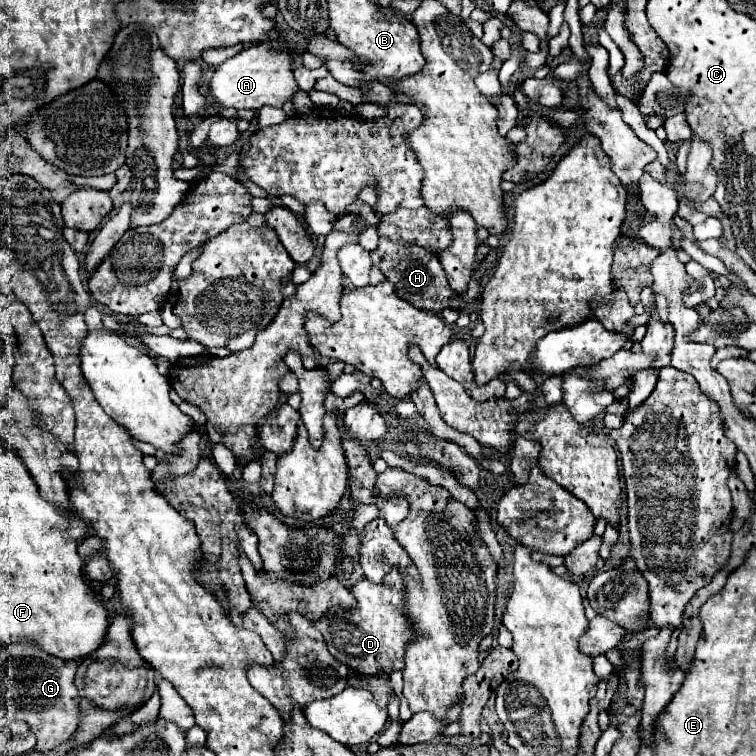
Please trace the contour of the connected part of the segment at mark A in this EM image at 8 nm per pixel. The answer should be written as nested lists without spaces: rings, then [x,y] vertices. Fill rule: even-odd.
[[[276,39],[258,45],[250,45],[232,59],[218,65],[210,79],[210,95],[220,107],[234,109],[254,109],[258,111],[264,105],[282,107],[284,101],[292,99],[298,91],[298,85],[292,77],[292,55],[288,41]]]

